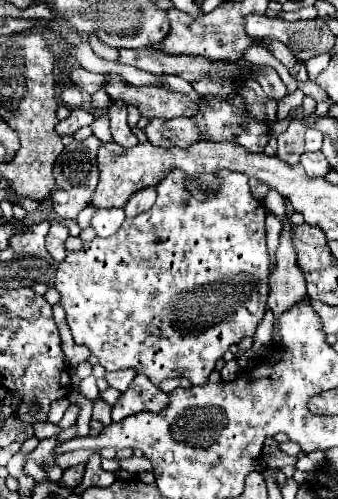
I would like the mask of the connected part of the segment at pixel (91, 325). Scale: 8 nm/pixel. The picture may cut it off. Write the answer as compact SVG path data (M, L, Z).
M173 170L167 174L167 178L157 186L157 202L151 210L145 214L139 214L135 218L125 218L123 226L119 232L115 232L109 238L99 238L95 236L91 242L83 242L81 250L77 252L67 252L67 258L59 264L55 272L53 286L61 294L59 304L63 306L67 314L67 324L71 328L73 340L77 344L83 344L91 350L91 354L99 360L99 364L105 370L123 370L123 368L135 368L139 374L145 374L155 386L167 378L187 378L191 384L205 384L209 374L215 368L215 362L223 358L223 354L237 344L245 336L253 336L255 328L263 320L263 314L267 310L267 294L269 294L269 256L267 256L267 246L265 246L265 206L259 202L247 184L247 178L239 172L229 172L223 170L219 172L223 178L223 186L215 196L205 198L203 202L193 198L187 188L183 186L185 174L179 170Z

